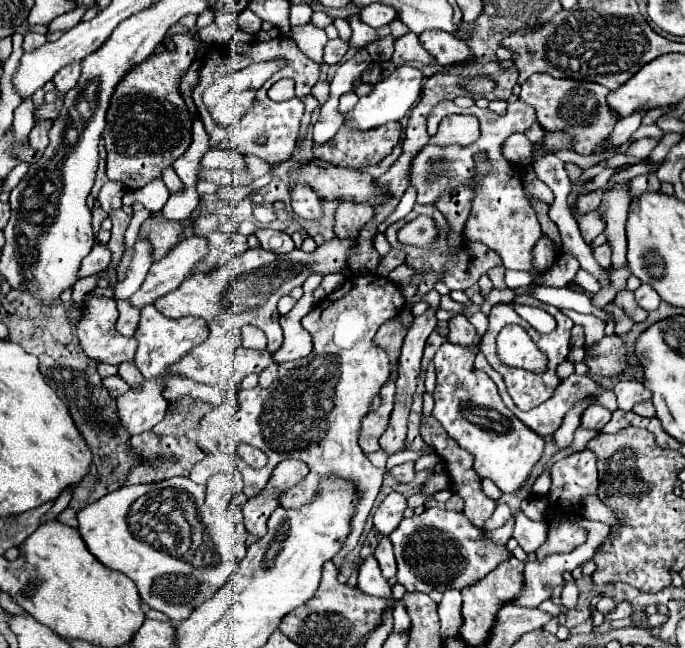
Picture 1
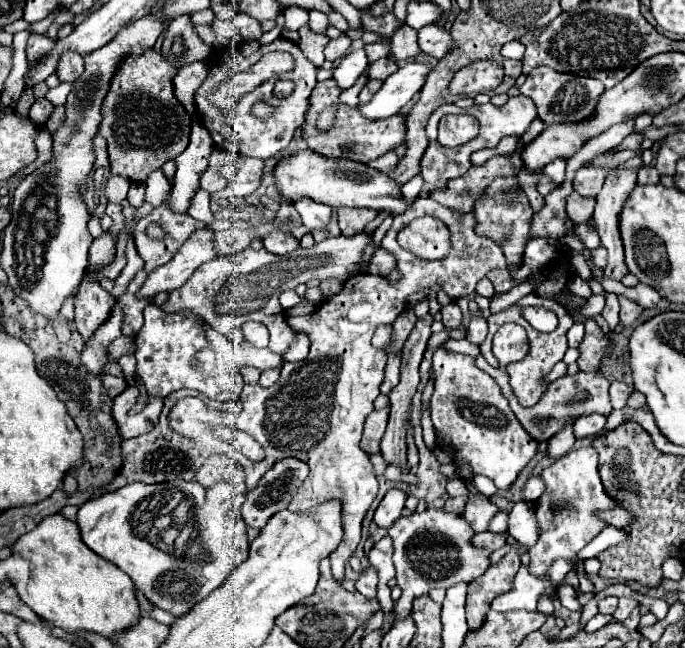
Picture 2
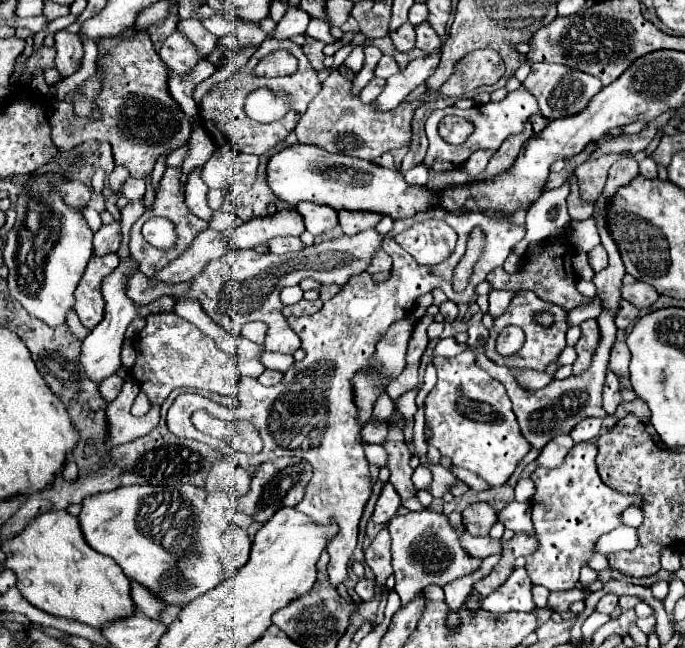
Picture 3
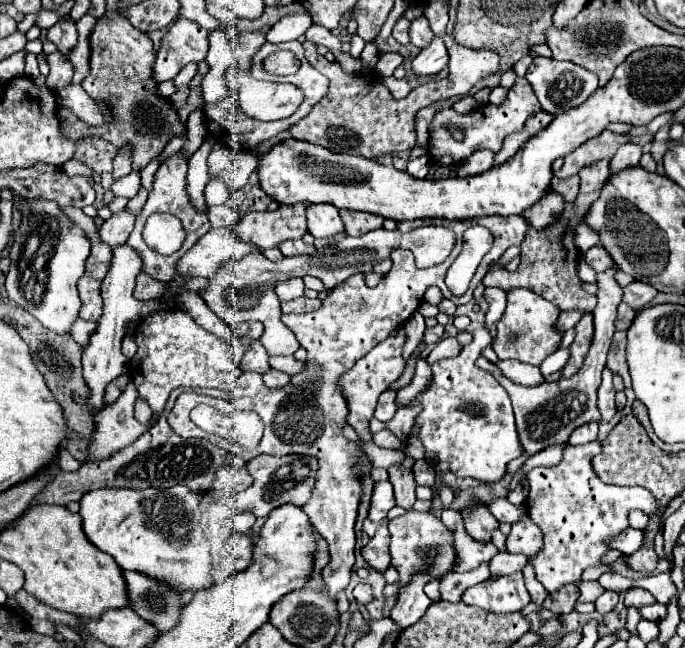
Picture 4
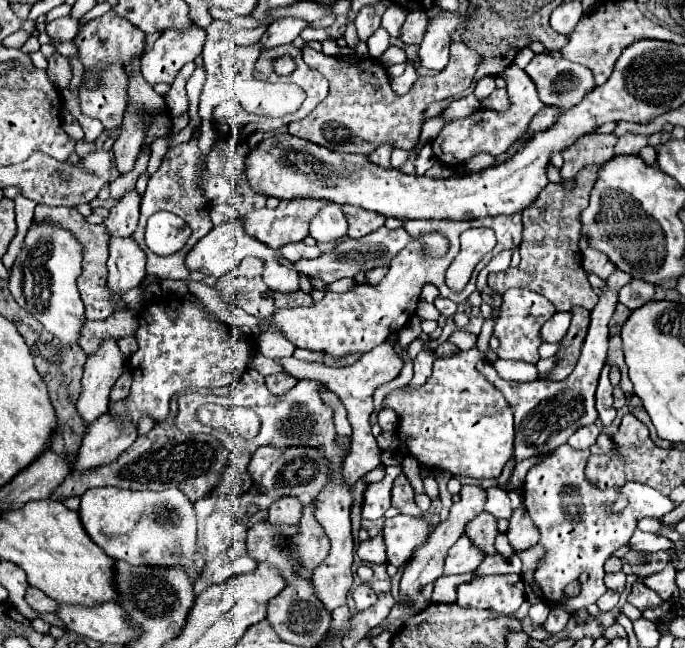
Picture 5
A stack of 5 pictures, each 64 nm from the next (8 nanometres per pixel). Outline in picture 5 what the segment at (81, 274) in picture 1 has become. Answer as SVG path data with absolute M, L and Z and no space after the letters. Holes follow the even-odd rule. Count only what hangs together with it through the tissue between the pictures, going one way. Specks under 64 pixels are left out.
M136 190L120 198L120 202L110 210L104 226L112 238L126 238L134 232L140 216L140 196Z

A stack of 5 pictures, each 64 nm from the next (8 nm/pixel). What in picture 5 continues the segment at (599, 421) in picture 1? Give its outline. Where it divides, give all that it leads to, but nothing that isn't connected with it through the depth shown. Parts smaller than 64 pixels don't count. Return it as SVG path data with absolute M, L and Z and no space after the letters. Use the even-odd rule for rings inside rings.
M590 424L590 426L584 426L584 428L580 428L578 432L574 432L574 436L570 436L568 444L570 444L572 448L588 448L590 444L596 442L598 434L600 434L600 430L596 428L596 424Z

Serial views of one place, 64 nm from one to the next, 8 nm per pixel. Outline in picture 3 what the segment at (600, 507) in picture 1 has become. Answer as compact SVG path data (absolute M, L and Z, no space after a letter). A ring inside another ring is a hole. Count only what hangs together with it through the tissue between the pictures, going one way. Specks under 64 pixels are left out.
M636 506L626 508L626 510L622 512L622 524L638 528L638 526L642 524L642 510L640 510L640 508L636 508Z

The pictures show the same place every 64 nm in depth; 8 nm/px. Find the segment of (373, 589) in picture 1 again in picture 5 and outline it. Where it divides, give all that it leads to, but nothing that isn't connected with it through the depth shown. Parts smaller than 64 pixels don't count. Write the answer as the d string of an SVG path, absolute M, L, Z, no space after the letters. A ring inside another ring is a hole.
M364 582L364 584L360 584L358 588L354 588L352 598L354 598L354 602L356 602L356 608L358 608L358 610L366 610L368 606L372 606L372 604L376 602L376 594L374 594L374 590L372 590L366 582Z

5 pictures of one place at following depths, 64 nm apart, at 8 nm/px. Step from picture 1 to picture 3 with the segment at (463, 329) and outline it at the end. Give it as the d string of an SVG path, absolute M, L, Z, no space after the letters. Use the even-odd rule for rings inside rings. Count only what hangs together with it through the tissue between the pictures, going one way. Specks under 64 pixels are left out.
M448 300L440 306L440 314L444 316L444 322L454 322L458 318L458 306Z

